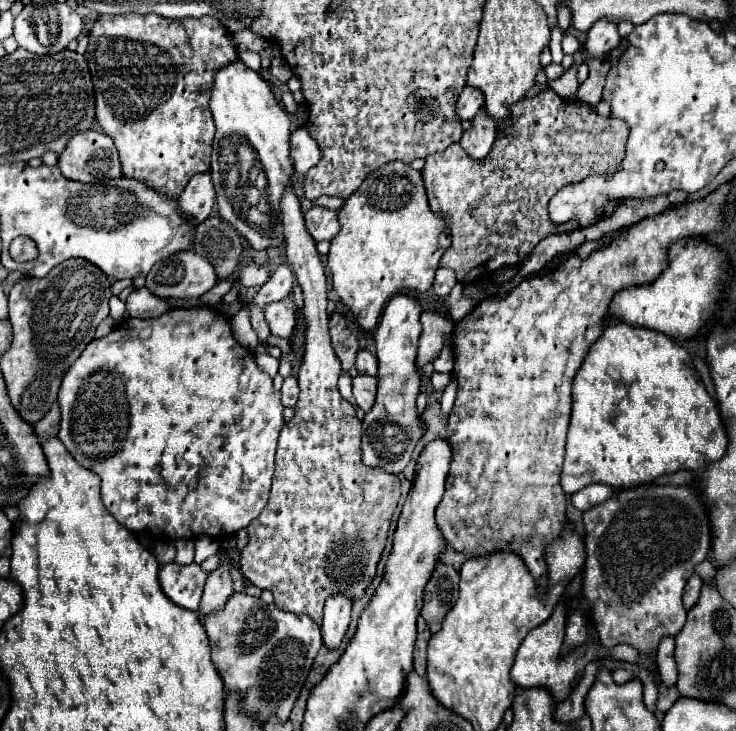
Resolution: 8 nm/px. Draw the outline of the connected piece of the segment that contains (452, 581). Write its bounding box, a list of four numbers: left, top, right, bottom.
[421,561,459,635]

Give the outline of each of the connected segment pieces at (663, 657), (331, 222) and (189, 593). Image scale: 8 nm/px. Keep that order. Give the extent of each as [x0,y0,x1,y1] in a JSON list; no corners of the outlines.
[[657,637,677,687],[305,207,341,243],[159,563,209,611]]

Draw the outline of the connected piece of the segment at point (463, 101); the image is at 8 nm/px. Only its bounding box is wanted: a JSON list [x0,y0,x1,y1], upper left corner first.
[457,85,485,121]

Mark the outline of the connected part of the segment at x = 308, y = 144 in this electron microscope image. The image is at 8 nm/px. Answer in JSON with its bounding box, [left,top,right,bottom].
[291,127,321,175]

